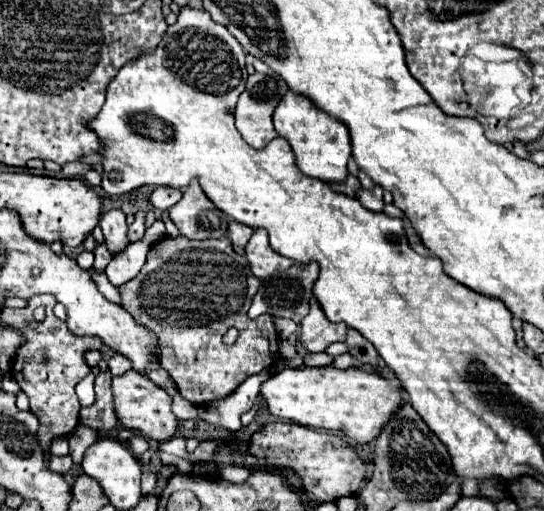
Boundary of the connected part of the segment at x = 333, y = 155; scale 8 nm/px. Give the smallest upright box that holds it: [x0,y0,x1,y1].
[273,90,351,182]

